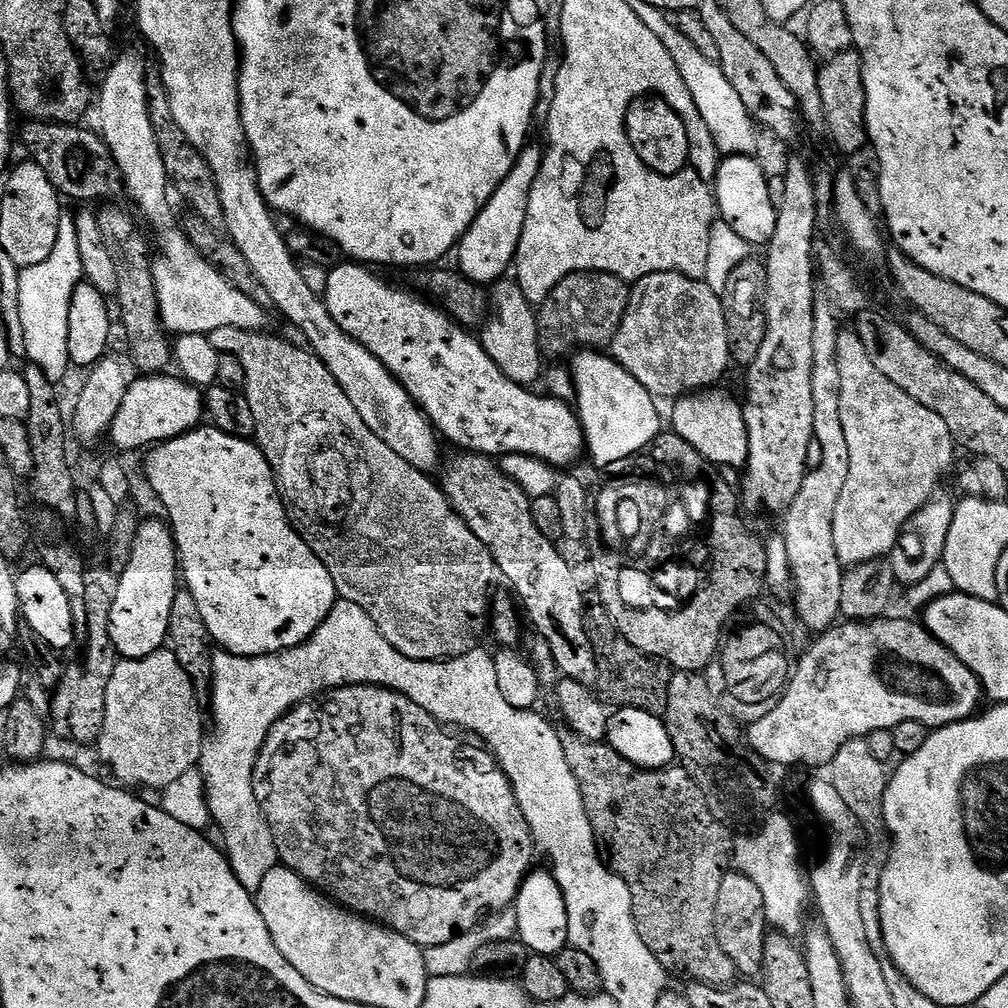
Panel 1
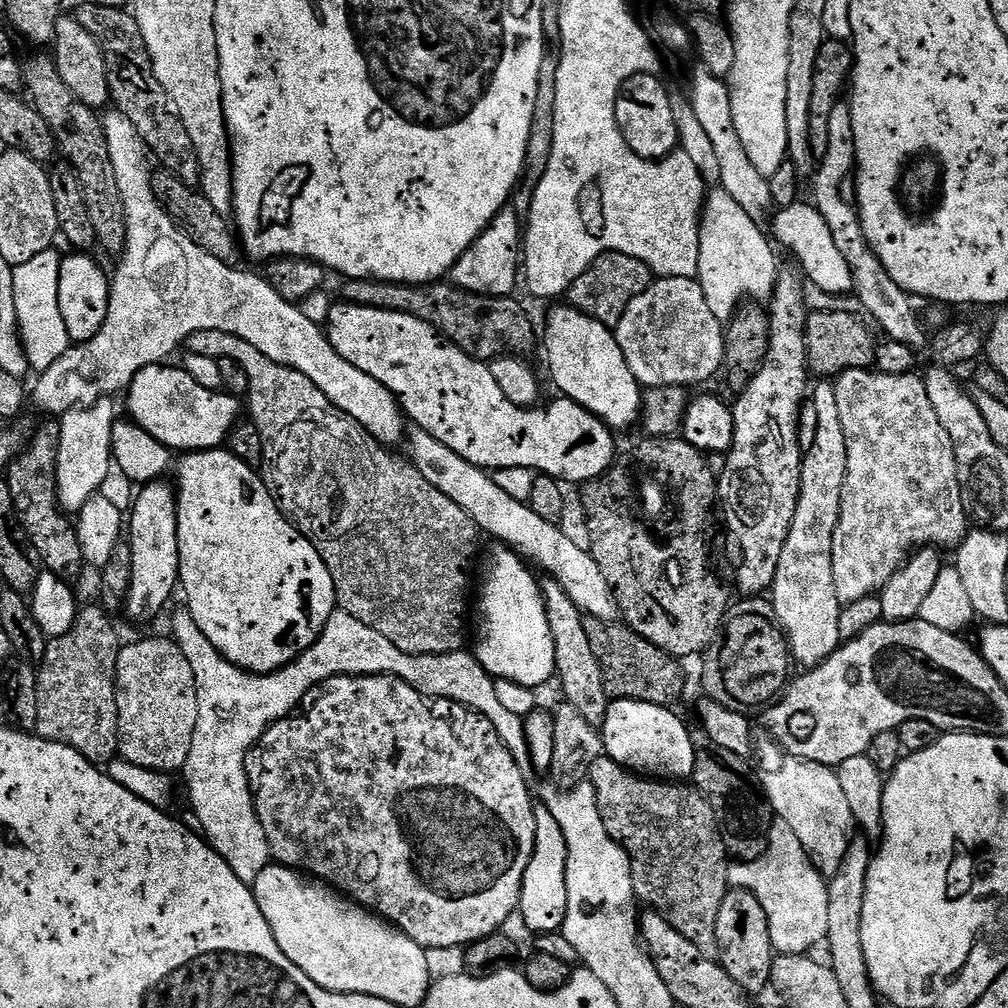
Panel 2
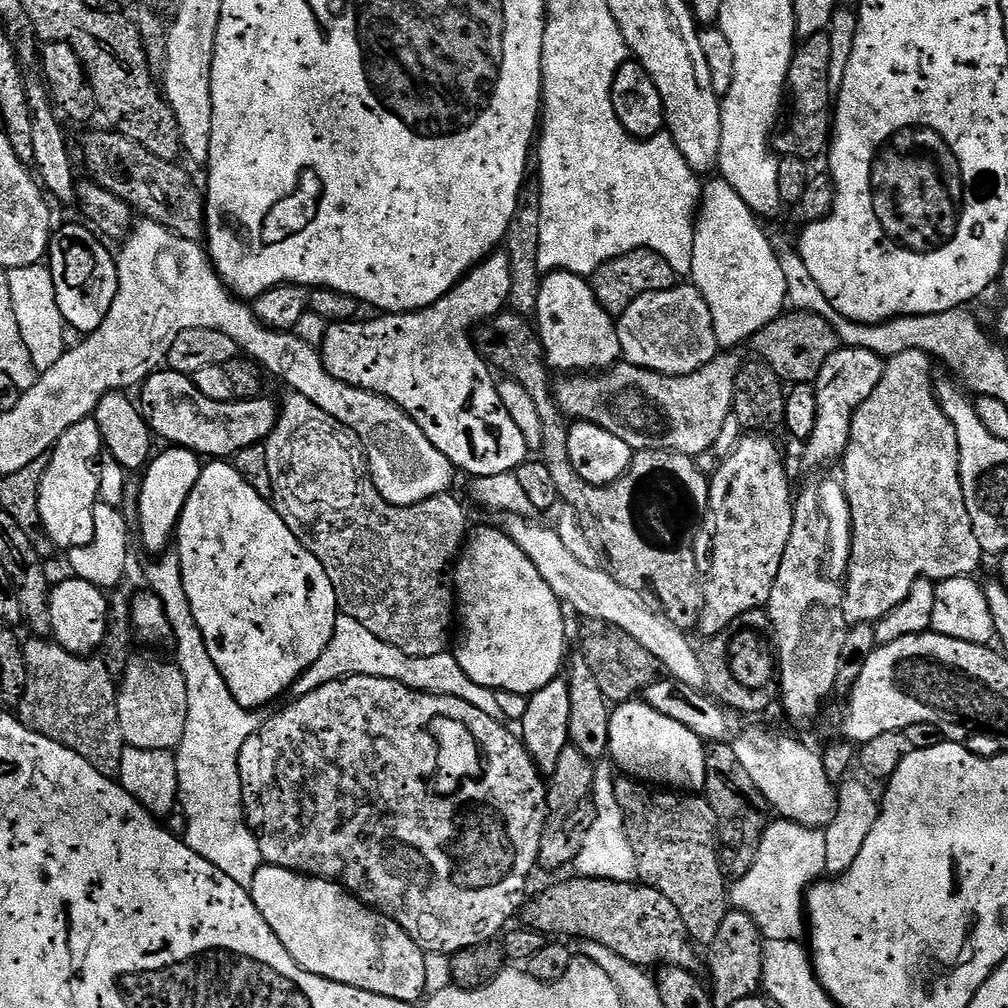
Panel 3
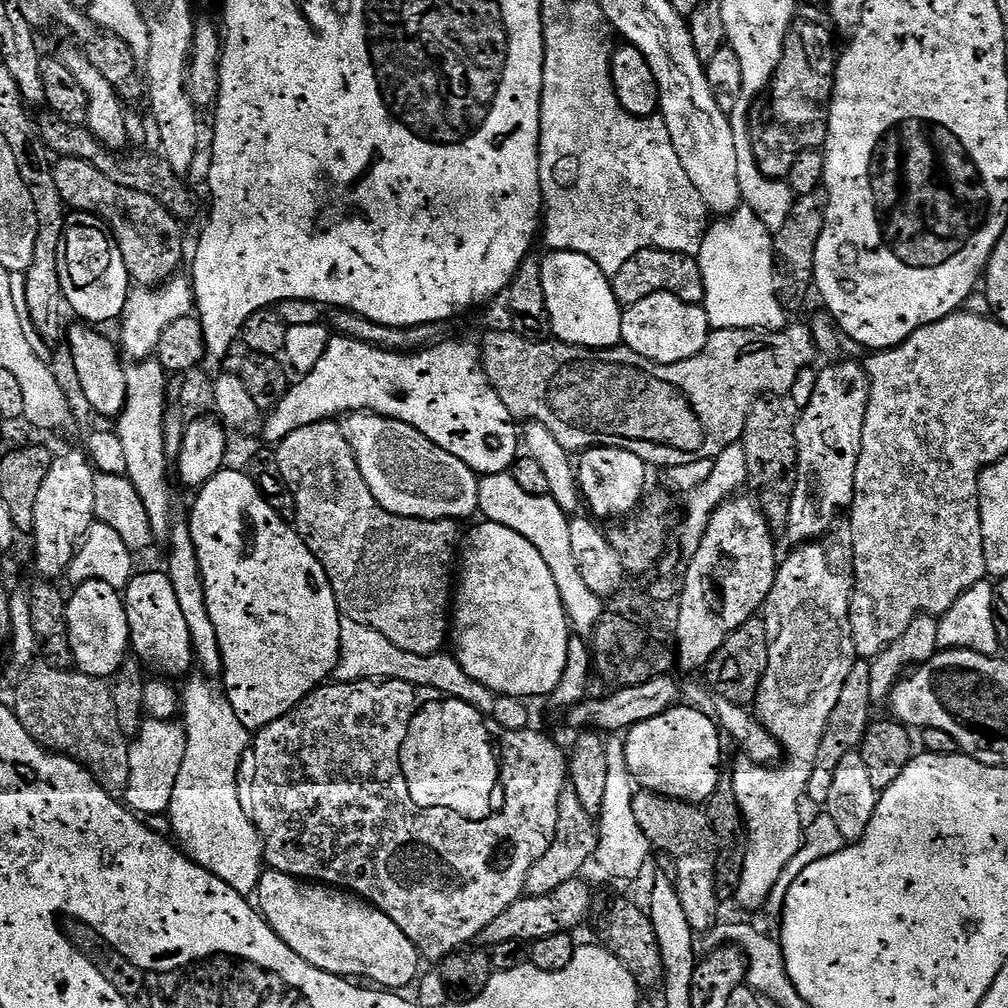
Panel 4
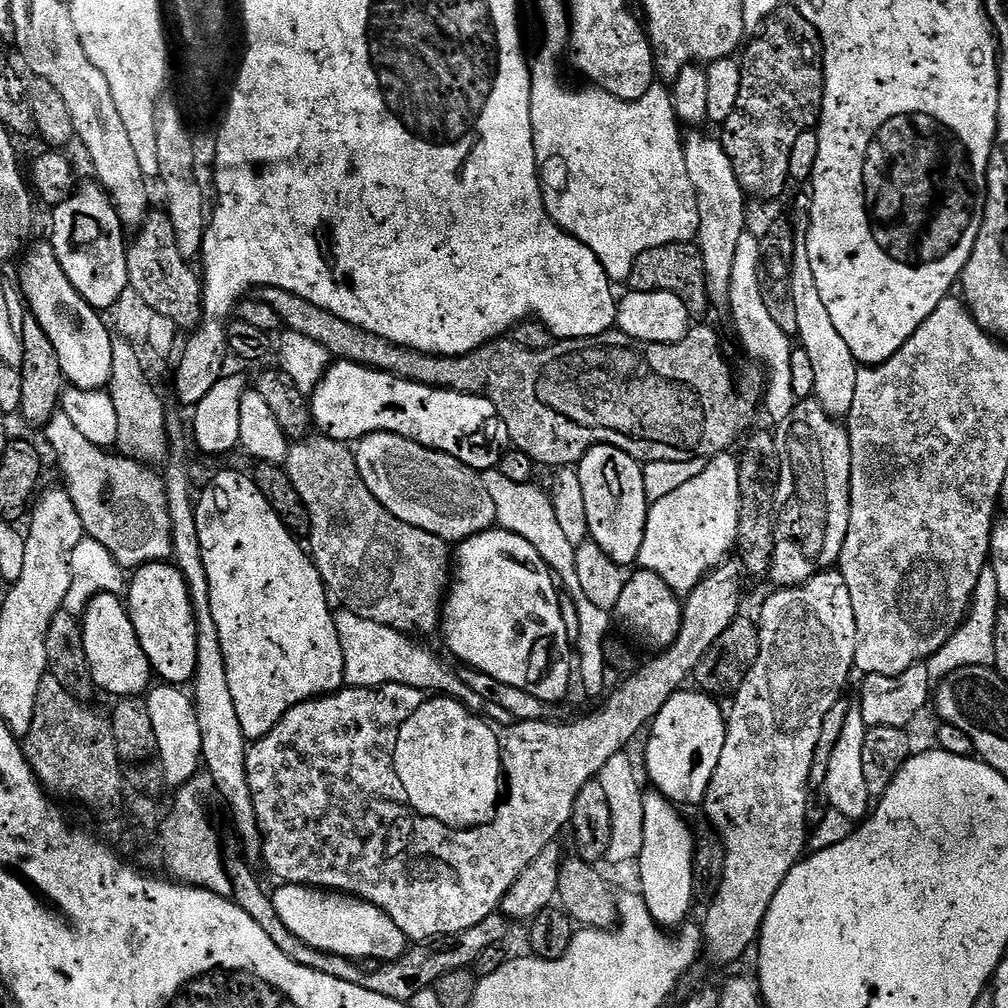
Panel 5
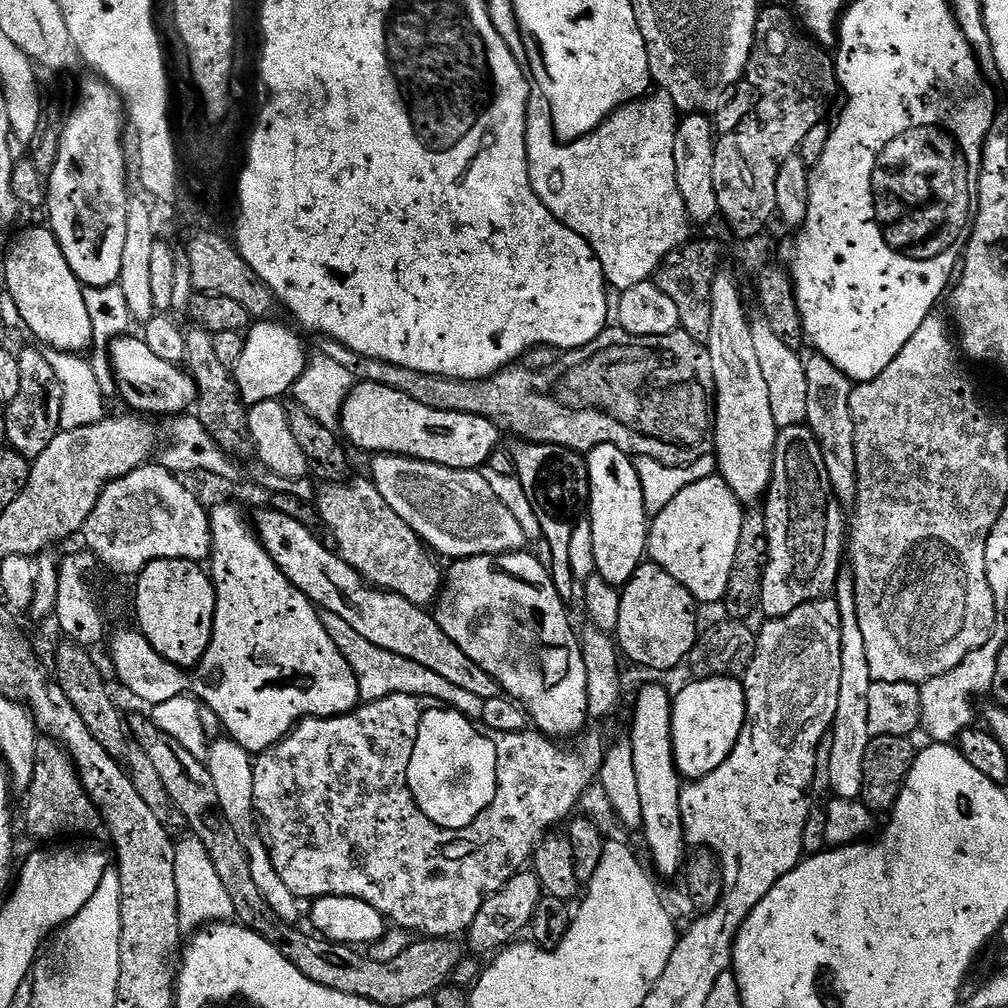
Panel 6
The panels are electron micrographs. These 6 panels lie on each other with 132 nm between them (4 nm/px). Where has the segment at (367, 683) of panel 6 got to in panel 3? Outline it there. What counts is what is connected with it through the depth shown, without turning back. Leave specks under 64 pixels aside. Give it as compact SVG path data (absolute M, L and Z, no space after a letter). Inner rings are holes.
M340 614L336 617L334 634L326 650L322 650L322 658L318 658L314 666L310 666L296 679L290 692L293 697L305 696L318 690L318 686L326 686L326 682L343 680L346 676L386 678L407 688L415 688L417 692L428 692L431 696L462 698L462 702L470 702L470 706L478 706L478 710L490 714L490 718L501 719L496 692L486 686L478 686L478 682L474 682L474 678L470 678L470 674L466 674L466 670L458 666L456 657L451 651L434 654L430 658L402 654L402 650L390 646L390 642L382 642L382 638L374 638L374 634L370 634L370 630L362 626L362 622L354 622L354 618Z

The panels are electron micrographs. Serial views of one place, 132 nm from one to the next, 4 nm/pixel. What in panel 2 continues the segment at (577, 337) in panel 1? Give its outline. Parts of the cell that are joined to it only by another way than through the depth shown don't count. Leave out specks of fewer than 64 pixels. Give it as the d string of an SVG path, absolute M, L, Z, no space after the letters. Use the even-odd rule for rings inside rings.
M607 252L596 259L588 269L570 285L566 296L571 307L576 308L582 314L602 322L607 328L615 329L616 324L626 314L626 306L638 294L642 294L654 282L654 274L646 262L638 258L630 258L626 254Z

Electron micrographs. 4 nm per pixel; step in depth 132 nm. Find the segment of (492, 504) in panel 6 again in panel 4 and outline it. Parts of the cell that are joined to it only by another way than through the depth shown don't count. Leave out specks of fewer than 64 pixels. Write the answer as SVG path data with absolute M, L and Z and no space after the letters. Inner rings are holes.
M349 412L339 425L346 442L356 451L356 461L366 486L370 486L370 494L390 514L457 522L477 515L481 477L454 454L446 454L442 446L434 446L414 426L372 412Z

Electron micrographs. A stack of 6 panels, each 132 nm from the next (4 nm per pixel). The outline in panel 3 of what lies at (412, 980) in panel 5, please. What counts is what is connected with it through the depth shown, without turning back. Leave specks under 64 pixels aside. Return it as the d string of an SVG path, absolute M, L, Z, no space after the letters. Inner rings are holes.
M575 879L552 884L533 900L531 897L522 908L523 923L534 932L543 932L548 938L573 936L579 942L601 944L606 946L606 950L626 958L626 962L639 964L645 970L657 966L689 970L697 967L697 949L688 935L686 922L682 922L678 906L674 906L666 894L643 882Z

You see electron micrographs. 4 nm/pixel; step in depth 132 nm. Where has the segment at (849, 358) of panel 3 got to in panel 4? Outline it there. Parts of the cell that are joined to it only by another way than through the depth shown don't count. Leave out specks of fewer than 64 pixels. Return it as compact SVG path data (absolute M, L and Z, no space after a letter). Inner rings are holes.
M840 360L837 364L828 364L816 376L816 385L812 388L812 397L804 408L800 420L795 421L796 430L796 485L792 491L790 512L786 533L799 546L805 542L816 542L823 532L832 528L832 523L840 516L840 511L851 509L854 494L854 474L860 457L862 426L866 418L866 406L870 396L868 370L856 360Z

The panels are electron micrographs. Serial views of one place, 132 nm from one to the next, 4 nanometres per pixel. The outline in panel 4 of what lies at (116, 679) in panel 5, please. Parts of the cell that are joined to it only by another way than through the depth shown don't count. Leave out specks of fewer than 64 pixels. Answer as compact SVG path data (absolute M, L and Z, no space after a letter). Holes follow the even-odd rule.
M97 580L82 582L71 591L72 596L70 592L66 600L66 618L75 667L88 676L112 677L130 652L123 595L114 586Z

